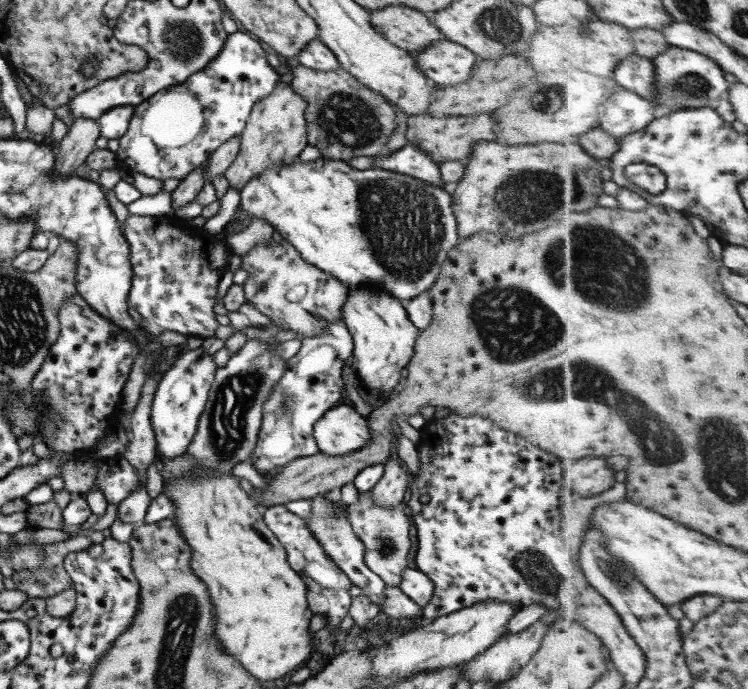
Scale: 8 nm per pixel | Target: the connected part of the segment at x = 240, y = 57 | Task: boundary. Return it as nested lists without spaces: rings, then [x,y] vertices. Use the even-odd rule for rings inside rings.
[[[243,30],[227,35],[214,62],[209,61],[206,68],[191,74],[181,84],[159,91],[133,106],[127,130],[117,139],[118,148],[114,155],[118,168],[160,181],[167,178],[183,180],[183,176],[205,162],[217,146],[221,146],[235,134],[241,134],[251,106],[271,94],[279,81],[279,74],[267,63],[259,40],[244,34]]]

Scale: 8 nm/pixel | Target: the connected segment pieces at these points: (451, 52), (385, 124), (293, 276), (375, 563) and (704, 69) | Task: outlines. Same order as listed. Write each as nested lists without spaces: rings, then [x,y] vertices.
[[[439,40],[411,55],[423,76],[431,79],[437,86],[463,82],[475,66],[475,54],[448,40]]]
[[[297,65],[291,68],[291,90],[306,102],[305,126],[307,126],[307,142],[321,152],[321,157],[336,161],[347,161],[355,156],[375,156],[382,152],[387,138],[395,130],[395,110],[389,101],[369,87],[359,83],[355,77],[341,67],[331,71],[320,71]]]
[[[268,240],[257,242],[254,248],[241,257],[241,269],[247,272],[242,284],[245,303],[267,316],[282,330],[293,330],[301,336],[323,334],[327,324],[339,320],[339,313],[347,301],[348,287],[325,272],[310,266],[300,258],[300,253],[286,242]]]
[[[369,491],[358,493],[357,502],[345,506],[345,512],[355,536],[364,546],[363,562],[365,566],[374,572],[386,586],[398,587],[401,582],[401,573],[409,564],[407,556],[411,550],[411,542],[409,541],[411,518],[399,506],[391,508],[379,506],[371,498]]]
[[[670,46],[667,51],[652,58],[657,68],[655,84],[657,84],[659,99],[653,99],[657,117],[679,110],[714,106],[721,98],[729,98],[731,84],[725,80],[724,70],[720,64],[710,56],[694,50]]]

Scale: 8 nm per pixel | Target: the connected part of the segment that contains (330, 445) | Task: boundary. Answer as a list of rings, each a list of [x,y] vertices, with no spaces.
[[[349,404],[333,406],[312,426],[312,435],[319,453],[327,455],[343,456],[343,453],[355,452],[355,450],[367,445],[369,441],[369,428],[367,418],[358,414]]]

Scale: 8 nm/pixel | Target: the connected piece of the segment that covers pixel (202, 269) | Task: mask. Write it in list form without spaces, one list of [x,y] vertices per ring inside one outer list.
[[[127,214],[121,229],[130,249],[129,265],[132,271],[131,288],[128,293],[129,306],[139,314],[139,326],[147,340],[158,340],[163,330],[171,330],[186,336],[211,338],[218,326],[213,305],[216,297],[217,282],[227,271],[226,260],[232,255],[229,246],[217,236],[207,234],[202,229],[185,226],[176,216],[155,217]]]

